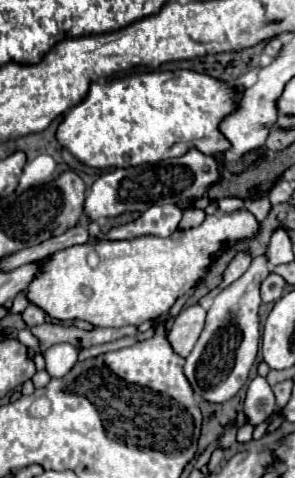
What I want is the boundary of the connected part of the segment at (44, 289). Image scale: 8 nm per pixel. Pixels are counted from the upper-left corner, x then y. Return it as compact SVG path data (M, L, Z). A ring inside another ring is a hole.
M239 208L231 214L219 212L219 216L209 214L201 226L189 230L175 230L167 238L135 238L135 242L87 242L81 246L71 246L61 250L43 266L43 270L35 276L35 280L27 288L27 298L31 304L37 304L51 318L57 320L85 320L93 326L139 326L147 320L155 320L165 314L181 294L185 294L191 286L203 284L205 274L211 268L211 260L215 254L223 254L231 250L235 244L243 240L251 240L259 234L257 218Z

